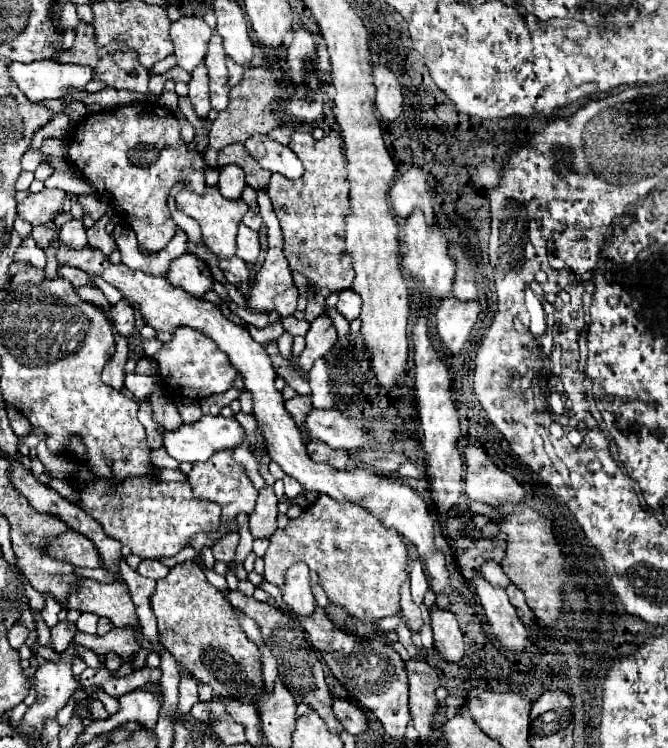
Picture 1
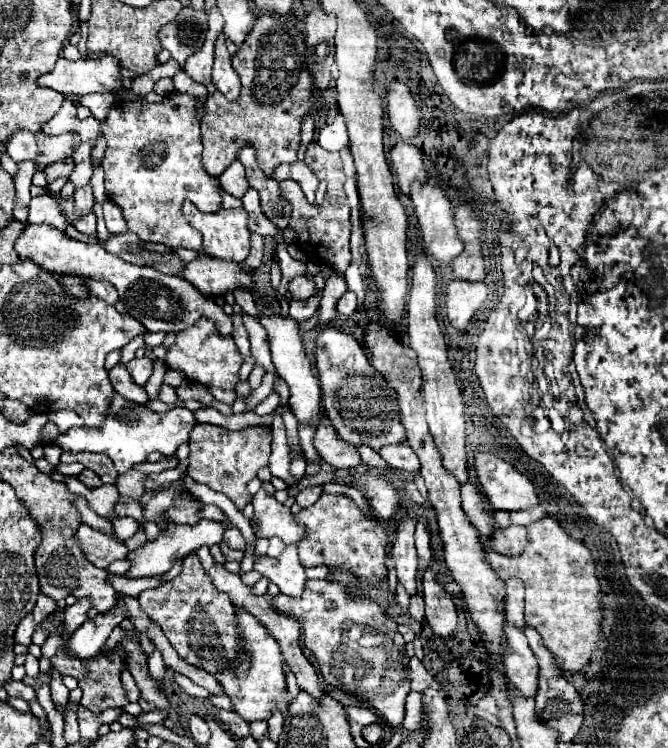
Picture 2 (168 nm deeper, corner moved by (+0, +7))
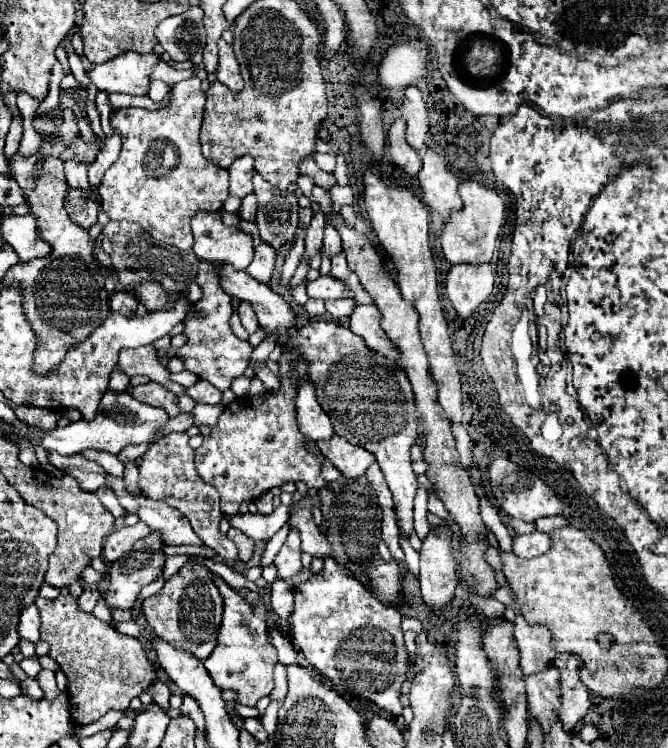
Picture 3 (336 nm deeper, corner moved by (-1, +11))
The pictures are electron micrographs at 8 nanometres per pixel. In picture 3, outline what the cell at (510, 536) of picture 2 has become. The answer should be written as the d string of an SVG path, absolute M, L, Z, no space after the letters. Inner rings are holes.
M540 531L514 537L514 553L518 557L538 557L542 553L548 553L550 547L552 547L550 537Z

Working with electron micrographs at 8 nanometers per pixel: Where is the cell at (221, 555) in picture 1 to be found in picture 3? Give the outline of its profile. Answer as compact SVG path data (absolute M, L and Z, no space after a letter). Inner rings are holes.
M230 527L230 531L226 533L240 549L240 559L242 561L250 561L252 559L252 551L254 551L254 541L250 541L250 537L246 537L242 531Z

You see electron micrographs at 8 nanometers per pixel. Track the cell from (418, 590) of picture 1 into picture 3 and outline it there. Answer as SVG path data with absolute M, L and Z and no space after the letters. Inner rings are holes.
M420 485L420 489L416 491L416 499L414 499L414 529L420 539L424 539L430 531L426 505L428 505L428 489L424 489L424 485Z

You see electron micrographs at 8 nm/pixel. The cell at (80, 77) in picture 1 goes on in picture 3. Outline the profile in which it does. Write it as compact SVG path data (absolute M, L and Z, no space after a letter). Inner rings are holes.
M130 51L102 65L94 65L92 71L88 71L88 77L100 91L148 95L152 67L158 61L158 55L138 55Z

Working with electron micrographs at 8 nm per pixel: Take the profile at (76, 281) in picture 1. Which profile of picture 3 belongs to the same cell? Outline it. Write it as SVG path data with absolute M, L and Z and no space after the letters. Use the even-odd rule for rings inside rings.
M118 291L110 297L110 309L116 313L122 313L126 317L132 317L136 313L136 307L138 307L138 301L124 291Z

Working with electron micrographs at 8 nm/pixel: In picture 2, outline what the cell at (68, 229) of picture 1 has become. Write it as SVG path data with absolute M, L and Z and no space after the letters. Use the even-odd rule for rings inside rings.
M85 185L85 187L81 187L81 189L75 189L73 203L77 205L77 213L89 213L89 211L93 211L95 199L93 199L91 185Z

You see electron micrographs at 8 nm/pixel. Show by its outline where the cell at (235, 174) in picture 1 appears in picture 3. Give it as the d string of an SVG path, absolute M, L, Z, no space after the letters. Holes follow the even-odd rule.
M240 157L230 165L230 195L244 199L252 191L252 173L254 173L254 159Z

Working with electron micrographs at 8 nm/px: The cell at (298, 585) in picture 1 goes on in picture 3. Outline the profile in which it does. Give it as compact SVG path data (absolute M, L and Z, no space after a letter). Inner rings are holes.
M290 529L288 539L284 541L280 553L278 553L276 559L274 559L274 565L278 567L278 577L280 577L280 579L288 579L288 577L298 575L298 571L302 569L300 553L302 553L302 549L300 549L298 529Z

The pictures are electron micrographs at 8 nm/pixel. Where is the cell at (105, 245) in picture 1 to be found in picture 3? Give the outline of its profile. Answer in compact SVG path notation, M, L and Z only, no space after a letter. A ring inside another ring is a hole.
M70 191L68 199L66 199L66 211L68 215L82 225L84 229L90 229L96 223L96 215L98 215L98 205L86 197L80 191Z

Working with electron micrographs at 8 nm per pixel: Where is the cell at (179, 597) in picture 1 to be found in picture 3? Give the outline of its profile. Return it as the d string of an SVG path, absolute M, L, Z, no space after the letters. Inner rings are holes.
M186 563L182 569L178 569L176 575L166 579L160 593L142 601L142 615L160 639L178 649L188 649L204 661L210 657L218 639L222 621L222 597L212 581L212 573L206 567L198 563Z

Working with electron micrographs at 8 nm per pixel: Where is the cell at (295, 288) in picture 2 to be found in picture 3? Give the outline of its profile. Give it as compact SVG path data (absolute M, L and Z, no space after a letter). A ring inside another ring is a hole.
M320 275L316 281L308 281L308 297L312 299L336 299L336 297L354 297L354 293L350 289L346 289L346 285L342 285L338 279L330 277L330 275Z

